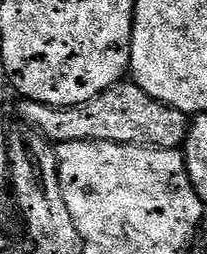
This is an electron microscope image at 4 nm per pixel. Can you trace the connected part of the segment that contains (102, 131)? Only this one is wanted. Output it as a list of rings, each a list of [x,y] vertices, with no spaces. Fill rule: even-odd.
[[[132,79],[117,81],[108,91],[88,99],[88,103],[76,103],[72,107],[54,109],[51,105],[19,100],[17,120],[32,127],[55,146],[77,141],[103,141],[125,145],[145,145],[148,149],[183,148],[186,132],[190,129],[191,118],[176,111],[148,95]]]

